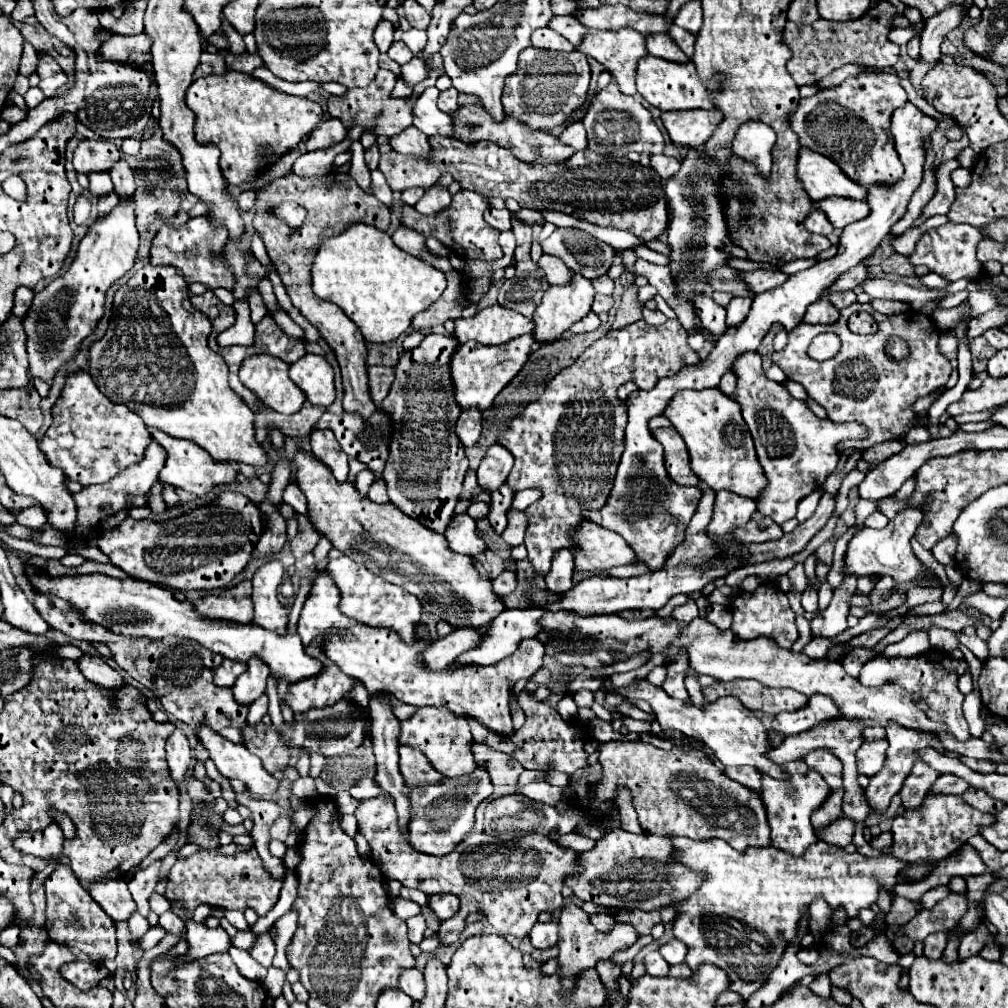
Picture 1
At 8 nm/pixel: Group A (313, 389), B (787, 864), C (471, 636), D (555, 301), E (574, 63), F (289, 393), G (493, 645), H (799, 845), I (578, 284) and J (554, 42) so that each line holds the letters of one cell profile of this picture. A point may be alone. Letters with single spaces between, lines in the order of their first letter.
A
B
C
D I
E
F
G
H
J

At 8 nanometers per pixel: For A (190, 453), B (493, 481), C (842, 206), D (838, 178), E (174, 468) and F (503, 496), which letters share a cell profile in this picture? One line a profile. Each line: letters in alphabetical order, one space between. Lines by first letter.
A E
B
C
D
F

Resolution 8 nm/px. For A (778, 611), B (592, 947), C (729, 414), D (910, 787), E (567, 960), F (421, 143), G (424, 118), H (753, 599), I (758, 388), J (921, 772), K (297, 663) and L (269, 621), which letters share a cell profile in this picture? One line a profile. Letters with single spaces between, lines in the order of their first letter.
A H
B E
C
D J
F
G
I
K
L

